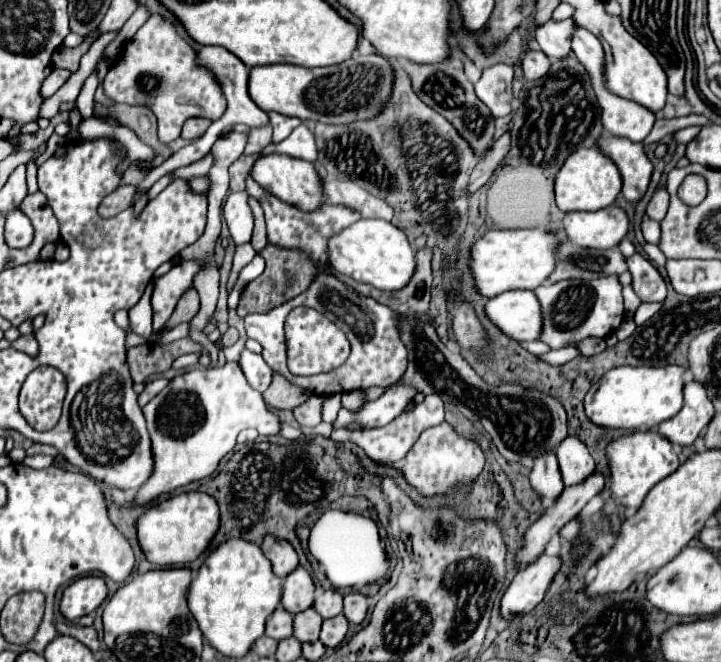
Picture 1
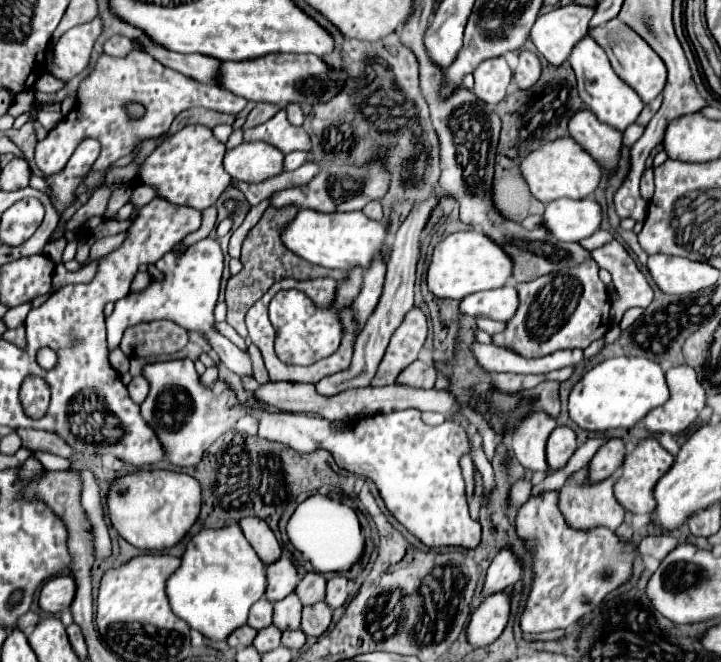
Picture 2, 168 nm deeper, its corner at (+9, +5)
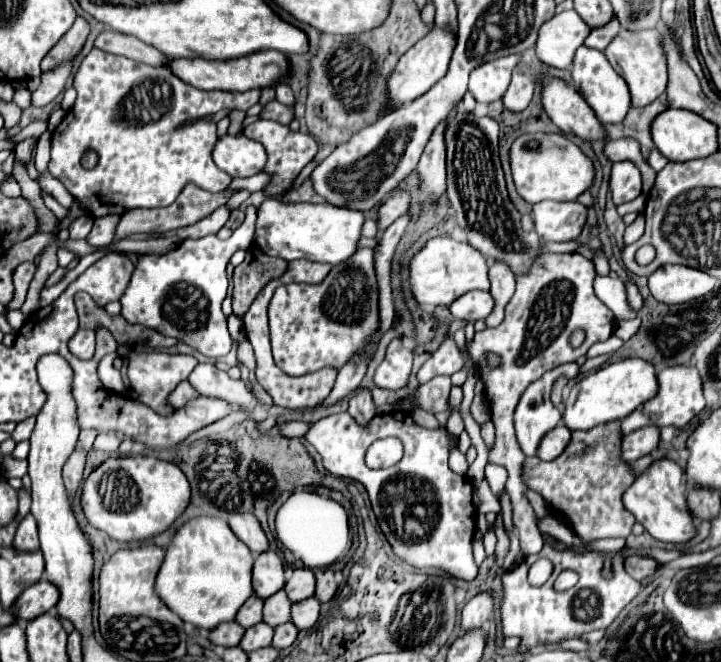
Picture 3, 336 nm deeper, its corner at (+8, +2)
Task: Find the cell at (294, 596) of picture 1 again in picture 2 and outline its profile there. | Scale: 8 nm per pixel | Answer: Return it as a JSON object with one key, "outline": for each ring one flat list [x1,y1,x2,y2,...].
{"outline":[[280,557,278,561,266,567,266,597,274,603,290,595,298,583,298,571,288,557]]}

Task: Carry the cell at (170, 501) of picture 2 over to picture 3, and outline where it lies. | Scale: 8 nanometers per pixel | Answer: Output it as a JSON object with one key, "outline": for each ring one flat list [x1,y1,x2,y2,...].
{"outline":[[111,458,83,482,81,506,85,518,109,534,109,538,131,544,165,532,189,506,191,486,187,476,171,462,157,458]]}

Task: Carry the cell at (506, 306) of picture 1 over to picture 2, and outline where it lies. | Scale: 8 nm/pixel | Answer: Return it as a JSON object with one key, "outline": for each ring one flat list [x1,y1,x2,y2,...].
{"outline":[[512,285,500,289,478,291,460,301,460,313,470,317,490,317,496,321,508,321,518,307,518,293]]}

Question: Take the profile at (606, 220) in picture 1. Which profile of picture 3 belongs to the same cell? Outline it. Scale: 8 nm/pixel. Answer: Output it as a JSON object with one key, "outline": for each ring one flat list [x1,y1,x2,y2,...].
{"outline":[[539,202,533,206,533,222,535,232,547,242,577,240,587,222,587,206,581,202]]}

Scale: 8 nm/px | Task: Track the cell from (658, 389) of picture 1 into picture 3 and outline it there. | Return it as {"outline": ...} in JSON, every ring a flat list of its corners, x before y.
{"outline":[[625,358,583,376,571,388,571,394,565,402,563,420,569,430,591,430,599,424,621,422,639,406,643,406,647,400,655,398,657,390,659,390,659,382,653,364,639,358]]}

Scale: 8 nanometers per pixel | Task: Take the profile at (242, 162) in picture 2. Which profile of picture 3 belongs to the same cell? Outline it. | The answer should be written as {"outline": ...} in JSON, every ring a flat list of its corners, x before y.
{"outline":[[223,136,213,150,215,164,233,178,249,178,263,172,267,164,267,152,263,144,241,136]]}

